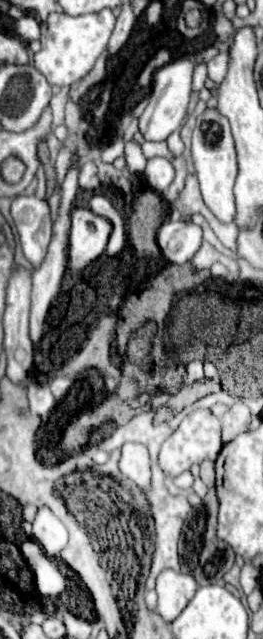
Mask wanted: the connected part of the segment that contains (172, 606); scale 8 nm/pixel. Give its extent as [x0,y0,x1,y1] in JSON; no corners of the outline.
[156,570,198,622]

